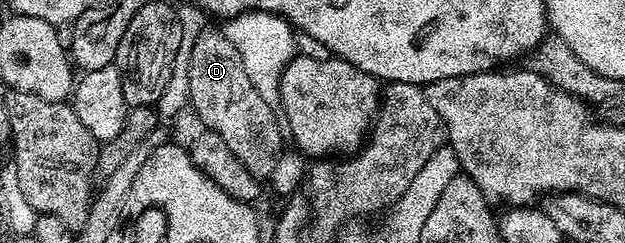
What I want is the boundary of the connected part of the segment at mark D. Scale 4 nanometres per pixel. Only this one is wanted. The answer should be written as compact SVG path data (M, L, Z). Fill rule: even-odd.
M203 28L199 34L193 38L193 43L189 47L189 64L187 65L187 75L189 76L189 106L193 111L199 113L199 118L203 121L202 125L206 129L217 132L225 144L229 144L229 152L253 172L253 176L260 180L270 179L280 165L279 153L283 150L283 138L285 142L285 130L275 119L276 107L257 92L253 80L245 72L243 57L233 48L233 44L223 35L222 29L208 30Z

